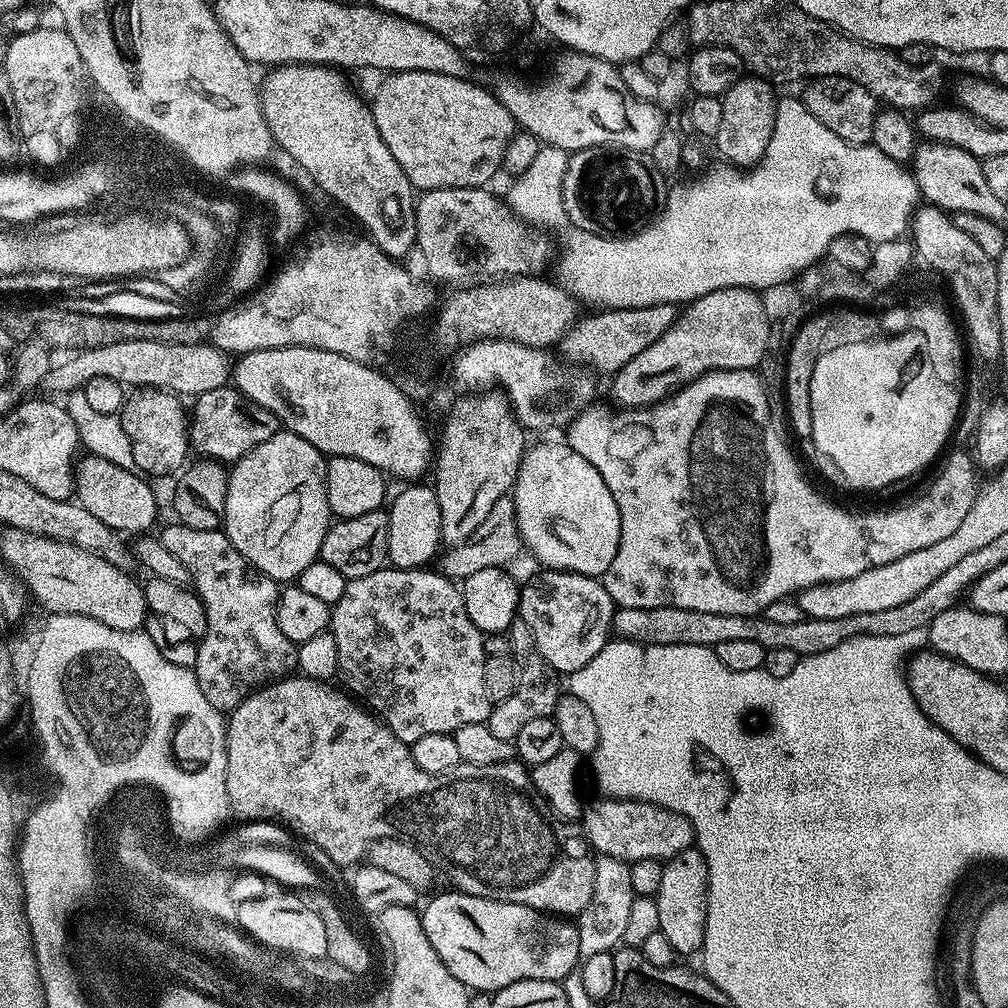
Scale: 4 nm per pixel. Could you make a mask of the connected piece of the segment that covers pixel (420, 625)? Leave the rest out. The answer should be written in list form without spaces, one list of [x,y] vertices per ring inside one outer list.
[[[385,566],[374,574],[366,574],[366,578],[354,578],[348,581],[346,590],[342,590],[342,598],[338,598],[336,604],[330,608],[330,631],[334,642],[338,642],[338,666],[340,667],[338,676],[342,681],[343,687],[347,689],[353,697],[359,698],[379,719],[384,721],[384,725],[392,731],[395,736],[411,746],[418,742],[418,738],[426,734],[446,734],[447,732],[457,732],[462,726],[471,724],[483,724],[492,713],[493,704],[490,698],[486,698],[486,681],[482,679],[484,669],[484,637],[485,633],[470,622],[466,614],[466,602],[464,601],[463,591],[453,581],[449,580],[443,572],[433,570],[428,572],[427,567],[422,568],[393,568]]]

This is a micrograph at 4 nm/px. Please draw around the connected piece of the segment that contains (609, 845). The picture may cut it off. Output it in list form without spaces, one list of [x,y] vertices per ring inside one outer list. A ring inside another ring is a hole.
[[[599,799],[594,801],[593,804],[591,801],[582,813],[582,831],[587,836],[589,845],[599,855],[610,856],[629,862],[641,860],[642,858],[666,862],[682,850],[693,847],[692,823],[682,814],[678,814],[674,810],[663,808],[657,804],[647,804],[641,800]]]

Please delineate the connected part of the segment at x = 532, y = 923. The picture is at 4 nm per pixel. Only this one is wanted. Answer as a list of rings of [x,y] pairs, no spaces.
[[[447,891],[422,908],[420,921],[438,958],[465,988],[495,994],[514,982],[560,982],[577,971],[582,960],[580,930],[571,919],[539,908]]]

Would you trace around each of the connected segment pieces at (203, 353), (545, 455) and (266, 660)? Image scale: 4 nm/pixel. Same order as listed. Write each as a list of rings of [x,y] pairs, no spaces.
[[[117,342],[114,346],[85,348],[67,357],[60,365],[49,371],[43,387],[52,392],[67,394],[83,389],[86,382],[94,378],[114,378],[114,382],[129,389],[165,389],[181,397],[195,398],[206,394],[206,390],[218,390],[229,383],[234,364],[229,353],[215,348],[210,342],[174,346],[166,342]]]
[[[567,442],[560,444],[536,444],[527,449],[516,475],[515,485],[510,493],[516,507],[516,526],[525,549],[528,548],[541,560],[543,567],[558,572],[573,572],[583,576],[603,577],[618,554],[620,541],[620,515],[610,494],[610,486],[602,482],[602,474],[572,449]]]
[[[172,522],[172,525],[159,533],[158,539],[162,542],[162,546],[166,546],[166,550],[170,550],[170,554],[174,554],[174,558],[178,558],[178,562],[182,562],[182,566],[186,566],[188,571],[188,579],[191,587],[197,596],[200,597],[201,604],[205,608],[206,628],[207,632],[199,638],[196,650],[196,667],[194,669],[198,678],[198,686],[202,686],[202,694],[206,698],[206,702],[210,702],[210,706],[214,706],[222,714],[231,713],[232,709],[237,708],[244,699],[251,696],[253,692],[285,679],[287,672],[295,673],[296,666],[296,649],[297,645],[290,642],[290,638],[286,638],[286,634],[282,634],[282,630],[278,630],[278,618],[276,617],[276,597],[278,595],[277,581],[270,579],[266,574],[262,574],[252,565],[246,558],[242,558],[242,554],[238,554],[238,550],[230,542],[230,538],[223,530],[194,530],[190,526],[179,522]]]

